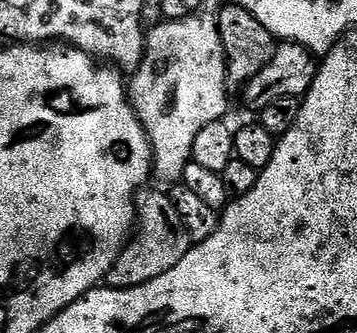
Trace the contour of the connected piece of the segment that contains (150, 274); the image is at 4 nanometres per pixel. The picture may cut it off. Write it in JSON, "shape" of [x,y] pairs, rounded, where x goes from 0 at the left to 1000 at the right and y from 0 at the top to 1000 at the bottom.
{"shape":[[[406,571],[384,595],[384,658],[367,718],[339,748],[333,775],[305,814],[303,850],[322,865],[375,865],[468,823],[529,760],[535,724],[518,685],[501,667],[501,631],[490,631],[482,586],[465,577],[417,577]]]}

